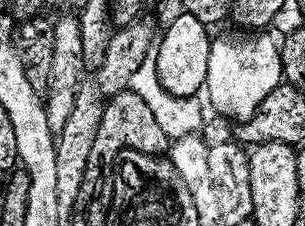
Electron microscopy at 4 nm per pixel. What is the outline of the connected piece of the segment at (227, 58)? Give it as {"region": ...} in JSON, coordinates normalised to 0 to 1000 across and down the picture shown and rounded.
{"region":[[[780,150],[793,159],[711,159],[689,181],[682,327],[669,407],[689,420],[682,460],[728,513],[757,513],[767,540],[797,540],[852,469],[866,434],[928,367],[925,235],[895,155]]]}

